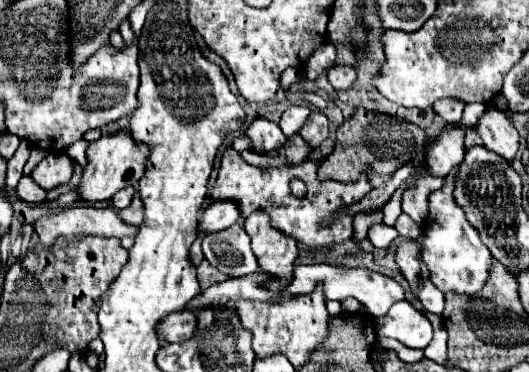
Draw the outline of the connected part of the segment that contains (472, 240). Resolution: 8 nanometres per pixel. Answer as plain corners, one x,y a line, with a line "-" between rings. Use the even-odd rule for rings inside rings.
449,180
445,188
433,192
429,196
429,216
425,220
425,250
423,260
427,262
431,270
433,284
443,292
459,292
459,294
477,294
481,286
485,284
483,266
481,266
481,238
479,232
469,224
465,212
459,208
459,204
453,202
453,182
-
461,250
467,250
461,254

